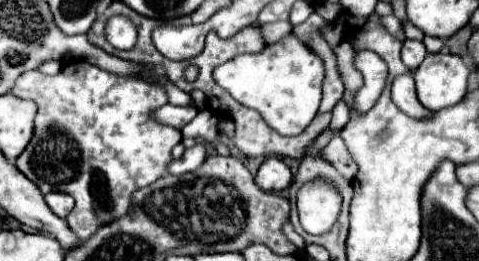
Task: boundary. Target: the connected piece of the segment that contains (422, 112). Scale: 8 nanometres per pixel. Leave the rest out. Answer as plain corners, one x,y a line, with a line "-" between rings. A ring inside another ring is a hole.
402,73
400,77
394,79
392,83
392,101
410,117
428,117
430,111
426,107
420,105
418,97
416,97
416,89
414,89
414,73

